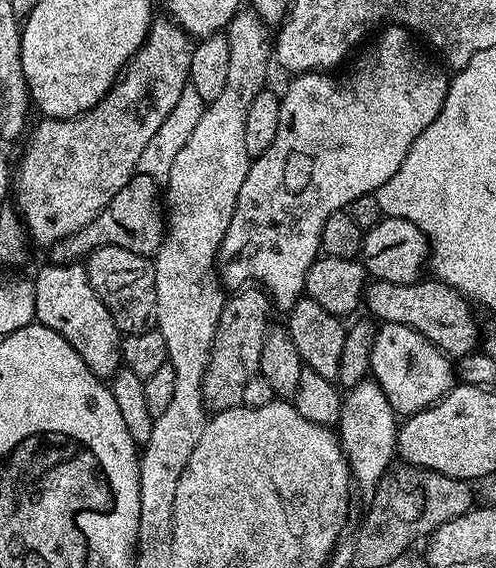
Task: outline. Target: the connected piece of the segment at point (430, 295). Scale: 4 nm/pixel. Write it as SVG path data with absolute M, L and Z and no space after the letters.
M433 277L423 278L416 283L371 282L364 292L364 307L371 311L369 314L375 320L382 323L399 323L416 329L445 355L461 357L477 348L474 346L478 343L478 323L470 312L470 300Z

